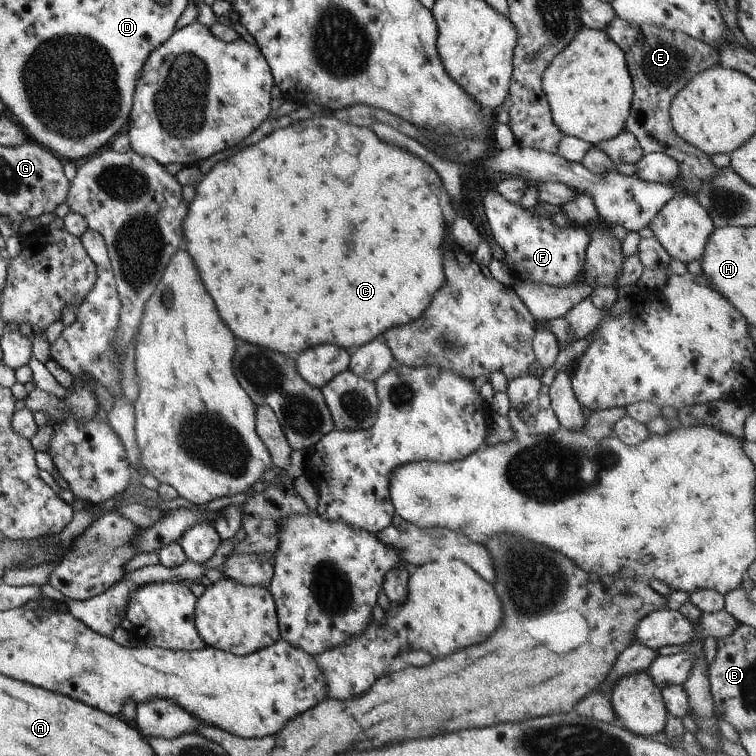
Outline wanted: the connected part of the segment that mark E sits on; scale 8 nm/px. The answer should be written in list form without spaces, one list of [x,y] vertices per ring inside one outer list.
[[[615,16],[604,30],[607,37],[624,52],[627,71],[632,85],[632,98],[629,115],[624,130],[633,134],[642,153],[663,153],[673,158],[679,166],[678,185],[683,195],[690,195],[699,190],[703,180],[711,180],[718,170],[713,166],[709,156],[697,151],[693,146],[678,138],[671,127],[668,108],[673,96],[703,70],[717,66],[718,51],[711,46],[695,40],[675,30],[661,26],[633,25]]]

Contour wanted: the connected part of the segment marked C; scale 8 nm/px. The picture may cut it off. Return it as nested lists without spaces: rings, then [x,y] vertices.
[[[327,116],[313,120],[282,121],[259,142],[217,162],[194,189],[195,198],[188,204],[187,214],[183,216],[185,222],[181,224],[185,250],[193,258],[207,294],[215,302],[219,318],[229,326],[233,336],[243,342],[265,346],[279,354],[293,354],[293,357],[319,342],[329,342],[350,352],[380,338],[385,330],[393,326],[409,324],[419,318],[445,281],[441,256],[449,238],[447,228],[451,227],[451,222],[459,213],[453,210],[439,176],[429,164],[407,150],[381,142],[369,127],[349,126]]]

